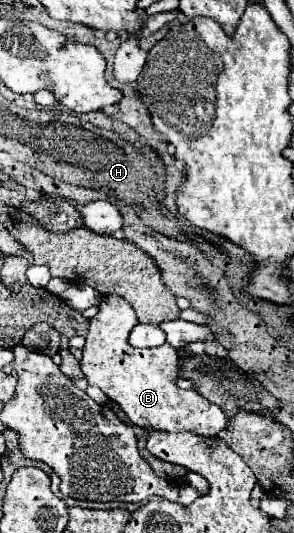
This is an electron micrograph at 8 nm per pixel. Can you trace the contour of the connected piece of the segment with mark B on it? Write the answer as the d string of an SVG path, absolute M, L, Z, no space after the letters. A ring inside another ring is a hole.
M107 294L99 304L97 316L91 320L87 342L83 346L81 370L89 386L99 386L113 402L117 402L127 418L147 430L195 432L201 436L217 436L225 430L227 418L217 404L211 404L197 390L181 390L175 382L179 374L177 350L169 344L161 348L139 350L127 342L129 330L139 324L131 304L119 294Z

